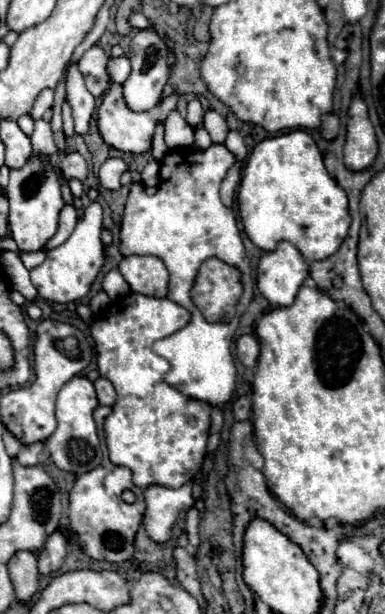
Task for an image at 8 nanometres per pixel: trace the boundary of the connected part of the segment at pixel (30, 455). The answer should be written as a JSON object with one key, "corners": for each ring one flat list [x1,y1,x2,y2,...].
{"corners":[[36,443,36,445,24,445,20,449,20,453,16,455,16,459,24,465,24,467,32,467,32,465,38,465,38,453,42,451,42,443]]}

